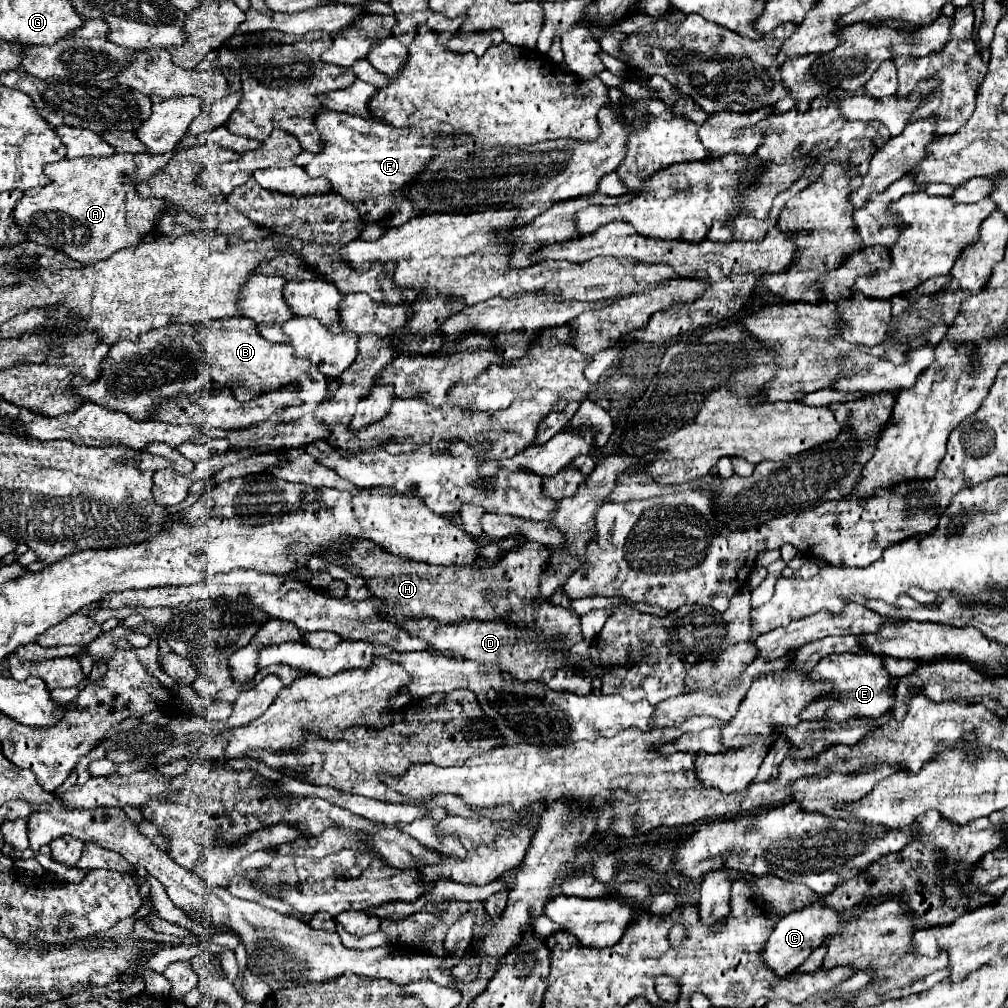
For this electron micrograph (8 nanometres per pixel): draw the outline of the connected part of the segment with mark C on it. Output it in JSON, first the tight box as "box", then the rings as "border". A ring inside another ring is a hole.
{"box":[760,905,842,977],"border":[[[810,905],[800,911],[794,911],[778,921],[778,925],[774,927],[770,939],[766,941],[760,953],[760,959],[778,977],[788,977],[798,965],[802,965],[808,959],[808,955],[822,943],[824,937],[840,931],[840,921],[842,917],[832,909],[826,909],[824,905]]]}

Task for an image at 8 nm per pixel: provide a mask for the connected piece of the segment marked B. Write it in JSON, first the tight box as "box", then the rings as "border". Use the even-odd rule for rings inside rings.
{"box":[198,317,328,423],"border":[[[224,317],[212,319],[198,327],[198,339],[204,343],[206,353],[210,353],[210,375],[216,383],[224,383],[232,389],[236,399],[246,402],[258,397],[266,389],[280,389],[280,387],[294,387],[298,389],[300,405],[290,405],[286,409],[278,409],[278,415],[284,423],[300,419],[302,415],[314,413],[316,407],[324,401],[324,393],[328,393],[326,377],[318,375],[312,377],[312,363],[308,359],[300,359],[294,355],[294,349],[284,343],[270,343],[262,339],[256,331],[256,325],[244,317]]]}

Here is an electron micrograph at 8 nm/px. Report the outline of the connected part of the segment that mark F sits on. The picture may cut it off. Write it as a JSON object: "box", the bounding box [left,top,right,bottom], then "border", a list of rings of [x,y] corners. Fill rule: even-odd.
{"box":[304,109,434,201],"border":[[[320,109],[314,115],[316,131],[322,139],[320,153],[314,155],[312,163],[304,167],[310,177],[326,177],[332,183],[332,193],[346,201],[362,201],[370,195],[392,193],[398,195],[434,157],[432,133],[420,135],[414,127],[392,127],[366,117],[354,117],[348,113],[338,113],[330,109]]]}

